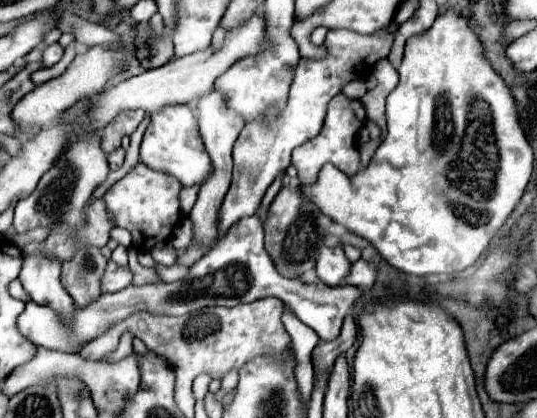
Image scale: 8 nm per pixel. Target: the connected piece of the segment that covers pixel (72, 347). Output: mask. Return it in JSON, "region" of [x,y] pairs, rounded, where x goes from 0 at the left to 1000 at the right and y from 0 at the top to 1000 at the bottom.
{"region":[[[473,510],[436,533],[421,553],[421,562],[413,562],[395,586],[395,596],[354,639],[354,653],[339,672],[264,682],[264,687],[238,682],[238,691],[227,691],[216,701],[194,701],[171,730],[156,739],[142,734],[142,749],[130,778],[119,778],[93,734],[52,720],[45,749],[34,758],[34,787],[63,825],[82,825],[89,835],[112,835],[123,844],[138,844],[160,816],[182,806],[197,782],[242,758],[253,744],[279,744],[279,749],[302,749],[302,754],[346,754],[346,749],[358,749],[380,734],[402,734],[402,730],[436,734],[443,725],[469,725],[477,715],[514,711],[529,720],[562,773],[585,787],[600,816],[622,816],[633,801],[644,749],[663,730],[674,701],[678,696],[670,687],[655,687],[655,682],[611,687],[596,672],[566,677],[566,672],[551,672],[551,667],[536,667],[521,658],[503,610],[492,596],[488,524],[480,510]]]}

